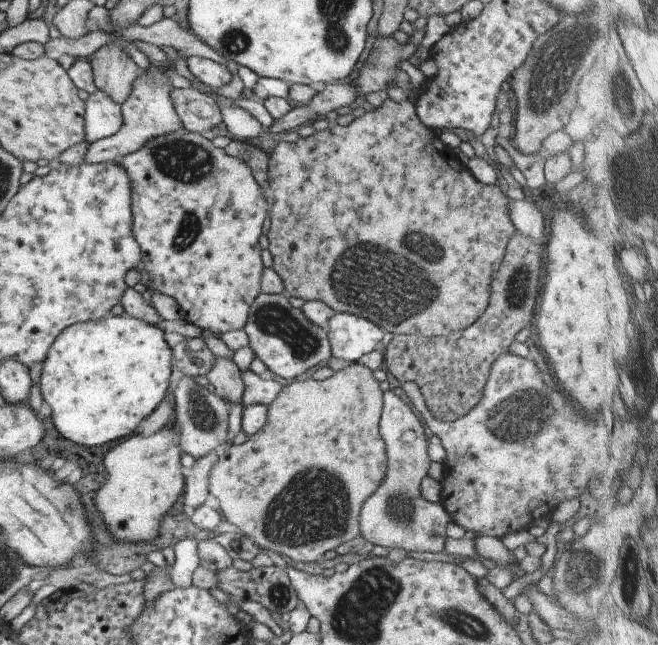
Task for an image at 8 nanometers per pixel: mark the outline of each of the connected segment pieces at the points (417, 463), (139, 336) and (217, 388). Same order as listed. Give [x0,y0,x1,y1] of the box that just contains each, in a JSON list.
[[358,391,450,552],[38,314,176,447],[206,358,244,407]]

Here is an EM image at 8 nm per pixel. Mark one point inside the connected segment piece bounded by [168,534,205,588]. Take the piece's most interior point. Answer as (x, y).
(185, 551)

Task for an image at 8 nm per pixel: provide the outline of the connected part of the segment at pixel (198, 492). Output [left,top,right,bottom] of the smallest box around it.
[183,450,217,508]

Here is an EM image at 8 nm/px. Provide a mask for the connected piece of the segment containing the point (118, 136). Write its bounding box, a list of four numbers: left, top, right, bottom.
[83,66,181,164]

